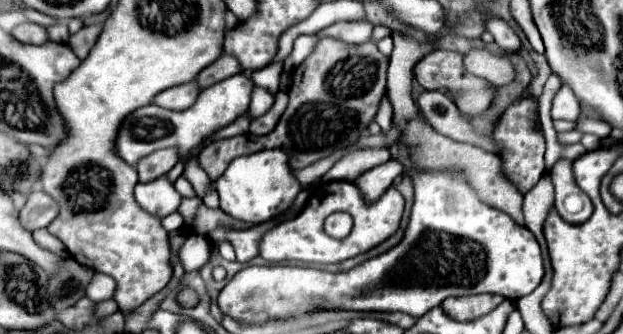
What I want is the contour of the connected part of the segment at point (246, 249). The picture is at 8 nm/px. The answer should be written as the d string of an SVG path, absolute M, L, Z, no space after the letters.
M261 223L253 229L247 229L247 231L233 231L233 229L217 229L213 233L209 233L209 239L215 241L215 243L221 243L221 241L229 241L233 243L235 247L235 255L237 255L237 261L251 261L253 257L257 257L259 253L259 239L265 231L269 231L273 225L271 223Z

